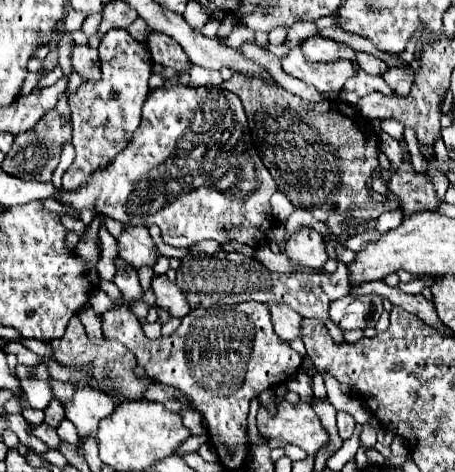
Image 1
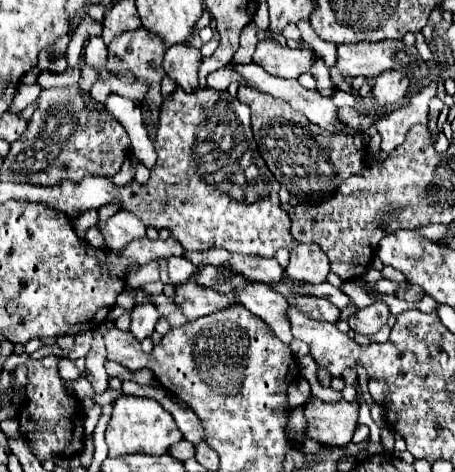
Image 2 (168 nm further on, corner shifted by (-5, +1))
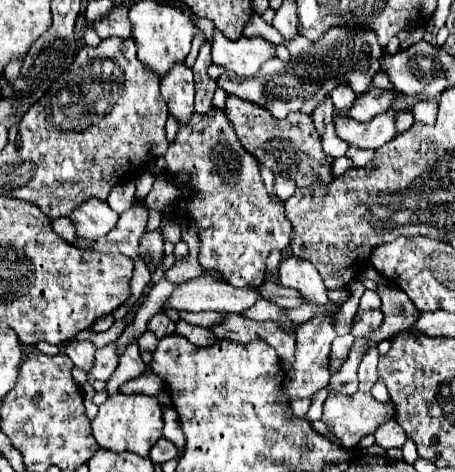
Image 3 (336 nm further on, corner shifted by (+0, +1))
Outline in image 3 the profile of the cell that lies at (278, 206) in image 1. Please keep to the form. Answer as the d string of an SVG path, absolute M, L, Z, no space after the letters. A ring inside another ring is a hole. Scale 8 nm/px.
M275 175L273 192L281 200L287 200L295 192L295 180L289 175Z

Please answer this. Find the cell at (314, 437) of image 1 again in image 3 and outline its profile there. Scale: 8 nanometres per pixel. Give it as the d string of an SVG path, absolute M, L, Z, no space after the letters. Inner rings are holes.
M369 392L367 394L353 394L353 396L345 396L345 394L331 394L323 406L323 422L329 426L329 430L343 442L343 446L347 448L355 448L359 444L359 440L367 434L375 434L375 430L389 422L395 420L395 404L391 402L379 402L375 400Z

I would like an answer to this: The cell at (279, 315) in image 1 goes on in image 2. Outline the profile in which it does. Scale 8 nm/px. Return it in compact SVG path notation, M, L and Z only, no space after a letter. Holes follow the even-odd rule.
M256 282L248 284L244 290L236 290L238 302L244 304L252 314L266 320L272 332L286 344L292 342L292 332L288 326L288 302L282 294L268 288L268 284Z

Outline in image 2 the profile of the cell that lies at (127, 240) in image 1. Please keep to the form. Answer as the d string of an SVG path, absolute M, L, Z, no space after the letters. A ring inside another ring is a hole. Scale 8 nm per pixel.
M120 210L104 224L104 228L100 224L100 232L110 250L122 250L134 238L144 238L146 226L136 216L128 214L126 210Z

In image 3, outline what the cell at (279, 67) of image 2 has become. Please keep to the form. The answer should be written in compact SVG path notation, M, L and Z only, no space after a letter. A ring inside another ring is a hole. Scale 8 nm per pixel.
M213 30L213 64L219 64L243 78L253 78L265 60L275 56L275 44L263 38L229 40L219 30Z

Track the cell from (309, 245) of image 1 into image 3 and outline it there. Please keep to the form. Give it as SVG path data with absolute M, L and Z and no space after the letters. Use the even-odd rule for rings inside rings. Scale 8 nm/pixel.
M287 256L279 266L279 282L281 286L297 290L307 304L327 304L327 288L315 266L297 256Z

